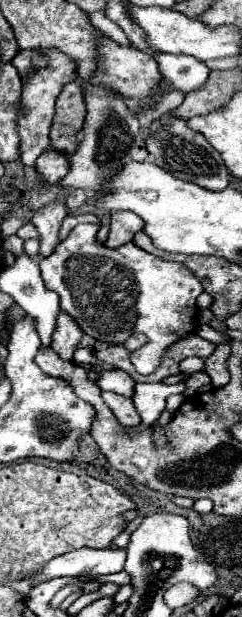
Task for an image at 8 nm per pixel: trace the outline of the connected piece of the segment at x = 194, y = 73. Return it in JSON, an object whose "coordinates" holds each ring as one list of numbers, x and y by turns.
{"coordinates":[[148,52,148,54,152,54,158,60,158,68,162,76,172,82,172,88,178,88,182,92,200,88,210,74,210,68,204,62,192,60,192,56,174,56,158,52]]}

